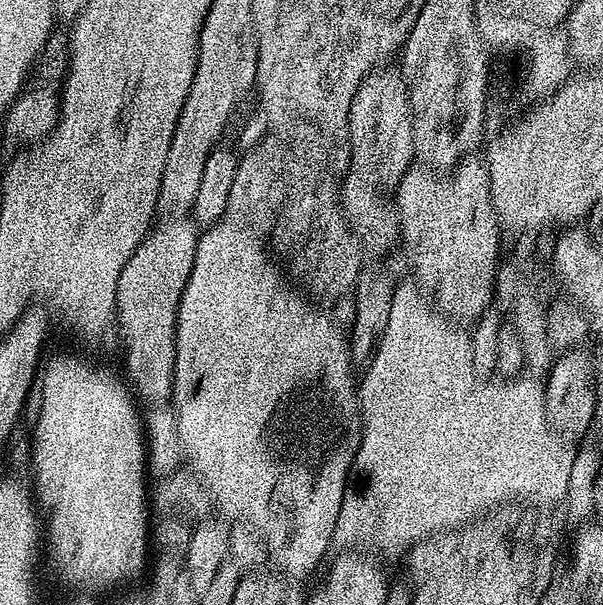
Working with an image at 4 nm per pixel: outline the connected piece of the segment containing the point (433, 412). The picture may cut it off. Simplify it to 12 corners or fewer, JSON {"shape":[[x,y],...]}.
{"shape":[[413,280],[358,385],[334,545],[567,500],[545,384],[478,377]]}

